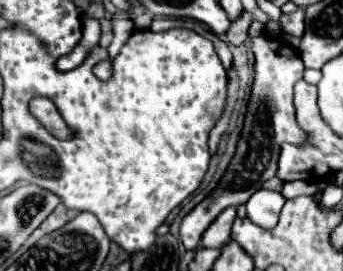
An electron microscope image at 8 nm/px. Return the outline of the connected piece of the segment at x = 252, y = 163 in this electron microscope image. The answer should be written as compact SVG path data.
M265 36L265 42L257 42L257 50L253 50L253 54L255 54L255 82L247 104L237 150L225 174L217 182L215 190L207 194L207 198L201 204L197 204L187 216L183 216L179 238L187 250L195 248L201 242L203 232L225 208L245 204L263 186L265 180L275 176L275 166L283 142L303 146L309 140L307 132L297 124L295 106L293 106L293 86L297 80L303 78L305 70L301 58L293 50L293 46L281 44L279 38L271 36Z

